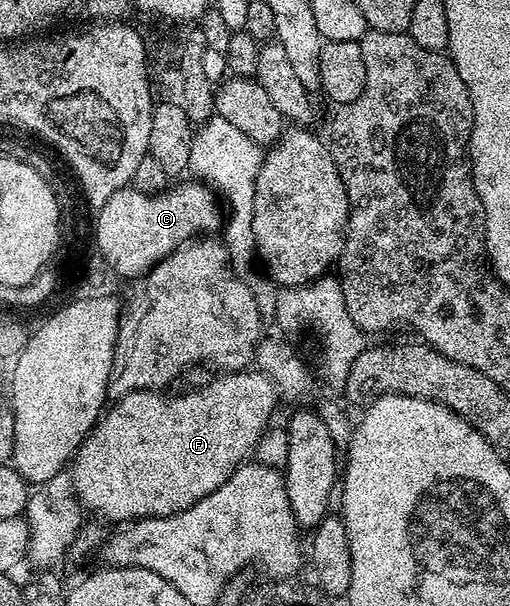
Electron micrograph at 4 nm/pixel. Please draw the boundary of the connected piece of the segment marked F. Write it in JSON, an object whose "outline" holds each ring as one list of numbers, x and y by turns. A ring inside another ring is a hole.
{"outline":[[245,369,242,371,234,371,231,373,220,373,217,379,212,379,208,384,205,385,201,391,188,391,185,395,164,395,168,393,161,393,159,390,154,391,135,391,134,393,130,393,126,397,122,397,121,399,115,400,101,414,100,420,92,426,92,431,89,435,85,437,82,441,82,445,78,450,76,450,76,454,70,463,70,474,72,477,72,487,76,490,76,500,80,502,81,508,85,512,93,511,93,516,99,517,101,520,107,521,109,519,110,522,116,523,115,525,127,525,138,519,151,519,153,515,173,515,174,513,178,513,179,511,185,511,186,509,190,509,194,506,198,501,202,501,202,497,206,497,210,493,214,493,214,489,218,489,222,485,226,485,226,481,230,481,230,477,234,472,237,471,240,467,244,466,246,460,255,452,256,446,258,445,258,441,264,435,265,431,269,430,270,424,264,419,264,375,258,369]]}

